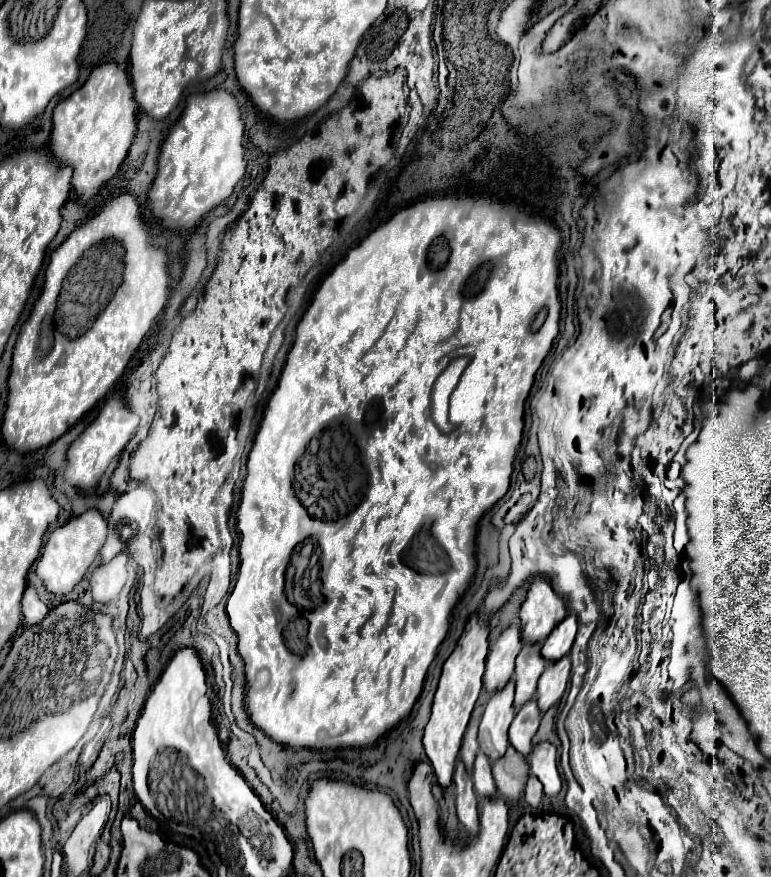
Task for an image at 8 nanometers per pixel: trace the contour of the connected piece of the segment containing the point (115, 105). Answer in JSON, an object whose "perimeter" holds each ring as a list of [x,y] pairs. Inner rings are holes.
{"perimeter":[[[116,62],[94,68],[84,86],[54,108],[50,148],[60,162],[74,168],[72,188],[82,200],[92,198],[118,172],[136,136],[136,114],[138,104],[128,70]]]}

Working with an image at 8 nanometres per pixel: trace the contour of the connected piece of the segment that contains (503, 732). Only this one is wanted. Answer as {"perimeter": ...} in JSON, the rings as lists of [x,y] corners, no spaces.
{"perimeter":[[[510,678],[510,682],[506,684],[506,688],[500,688],[498,692],[492,692],[490,694],[490,700],[484,708],[484,714],[482,714],[482,722],[480,722],[480,730],[478,730],[478,744],[480,744],[480,750],[494,762],[498,760],[506,748],[508,748],[508,728],[516,716],[516,708],[512,704],[514,700],[514,678]]]}

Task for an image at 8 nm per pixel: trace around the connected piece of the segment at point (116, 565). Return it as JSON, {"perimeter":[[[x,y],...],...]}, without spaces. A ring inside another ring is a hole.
{"perimeter":[[[120,552],[108,564],[100,564],[92,572],[90,588],[92,588],[92,598],[96,602],[106,604],[120,594],[120,590],[126,584],[126,564],[128,564],[128,556],[126,552]]]}

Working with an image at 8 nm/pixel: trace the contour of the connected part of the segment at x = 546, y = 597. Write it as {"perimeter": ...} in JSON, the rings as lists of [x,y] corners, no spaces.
{"perimeter":[[[538,576],[532,580],[526,600],[520,608],[522,638],[524,642],[542,642],[552,628],[566,616],[566,602],[558,596],[548,578]]]}

